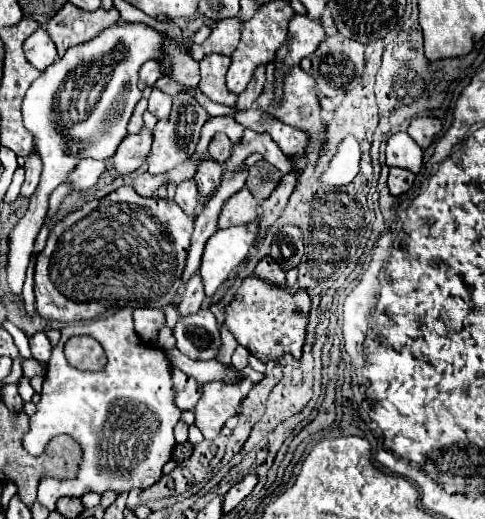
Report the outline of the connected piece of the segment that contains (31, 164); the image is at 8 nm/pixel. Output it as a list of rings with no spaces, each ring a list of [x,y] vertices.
[[[34,152],[32,156],[28,156],[28,158],[26,158],[24,168],[26,168],[26,180],[24,180],[24,184],[22,184],[20,196],[22,196],[22,198],[30,198],[30,196],[34,194],[36,186],[38,186],[40,172],[42,172],[42,162],[40,162],[40,158],[38,158],[38,154],[36,154],[36,152]]]

